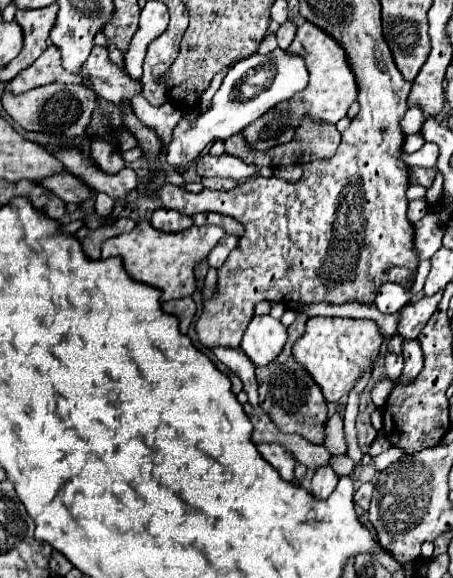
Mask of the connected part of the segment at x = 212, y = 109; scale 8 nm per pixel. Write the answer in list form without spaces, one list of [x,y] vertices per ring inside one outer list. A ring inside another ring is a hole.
[[[275,49],[269,55],[251,55],[239,63],[235,63],[235,67],[231,67],[227,77],[223,79],[221,89],[213,95],[207,111],[199,113],[195,119],[191,119],[193,111],[183,111],[179,123],[173,129],[171,143],[165,149],[165,161],[173,167],[183,167],[183,165],[191,163],[193,159],[197,159],[201,155],[201,151],[209,143],[213,143],[217,139],[225,141],[231,135],[239,133],[247,123],[255,121],[259,115],[267,113],[277,103],[287,101],[295,93],[303,91],[307,87],[307,81],[309,81],[309,71],[307,71],[303,59],[299,59],[295,55],[287,55],[283,49]],[[247,85],[251,85],[255,89],[259,87],[261,91],[257,95],[253,95],[251,99],[243,99],[243,89]]]

